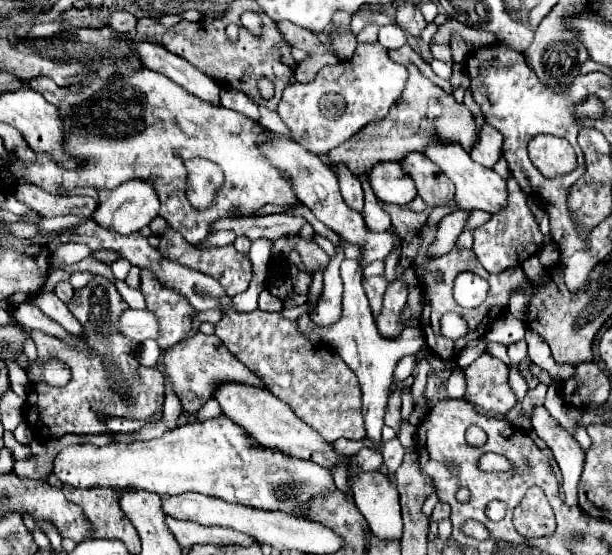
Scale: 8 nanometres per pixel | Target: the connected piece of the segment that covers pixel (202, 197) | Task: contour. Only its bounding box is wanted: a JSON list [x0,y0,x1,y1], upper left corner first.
[187,160,223,208]

